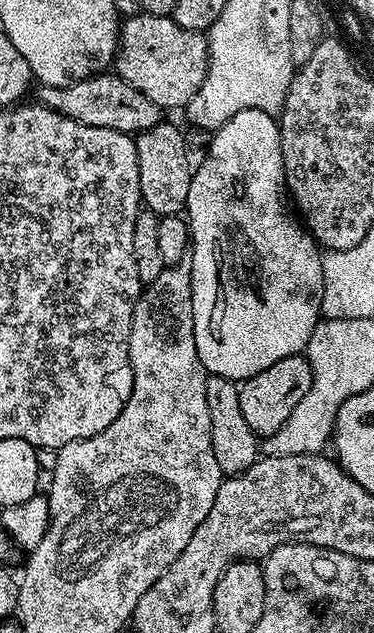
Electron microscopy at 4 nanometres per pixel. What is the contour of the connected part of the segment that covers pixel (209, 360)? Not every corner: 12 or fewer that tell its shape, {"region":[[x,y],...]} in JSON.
{"region":[[281,128],[212,132],[185,202],[195,349],[244,381],[304,352],[323,251]]}

